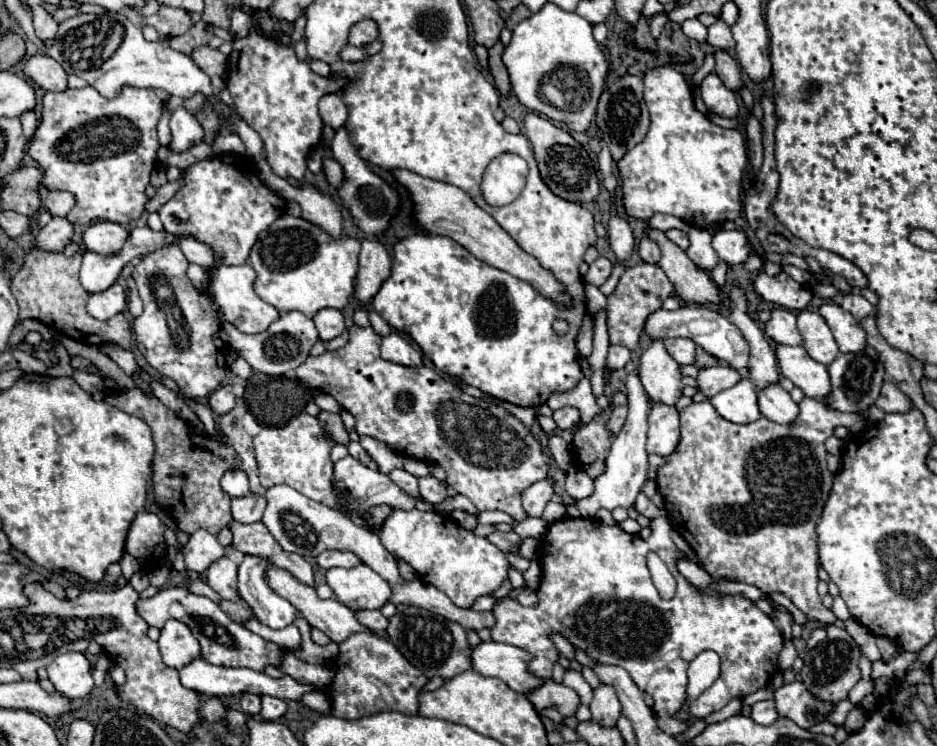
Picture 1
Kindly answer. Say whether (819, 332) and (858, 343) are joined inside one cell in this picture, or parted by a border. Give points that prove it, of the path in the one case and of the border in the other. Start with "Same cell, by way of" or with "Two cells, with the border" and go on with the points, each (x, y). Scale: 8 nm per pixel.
Two cells, with the border (816, 311), (829, 326), (840, 352)

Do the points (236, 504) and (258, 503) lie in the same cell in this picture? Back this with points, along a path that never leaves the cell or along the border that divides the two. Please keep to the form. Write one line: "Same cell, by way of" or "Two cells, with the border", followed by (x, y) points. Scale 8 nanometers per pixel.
Same cell, by way of (238, 512), (253, 517)

